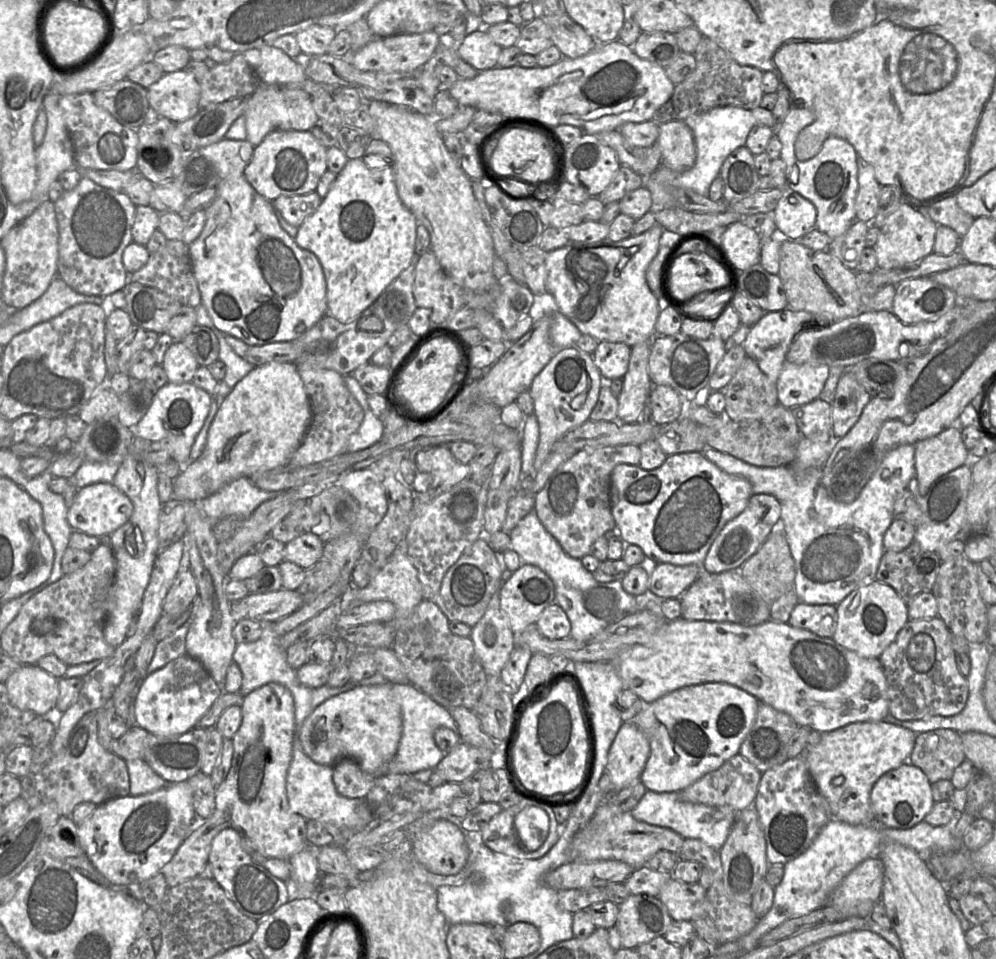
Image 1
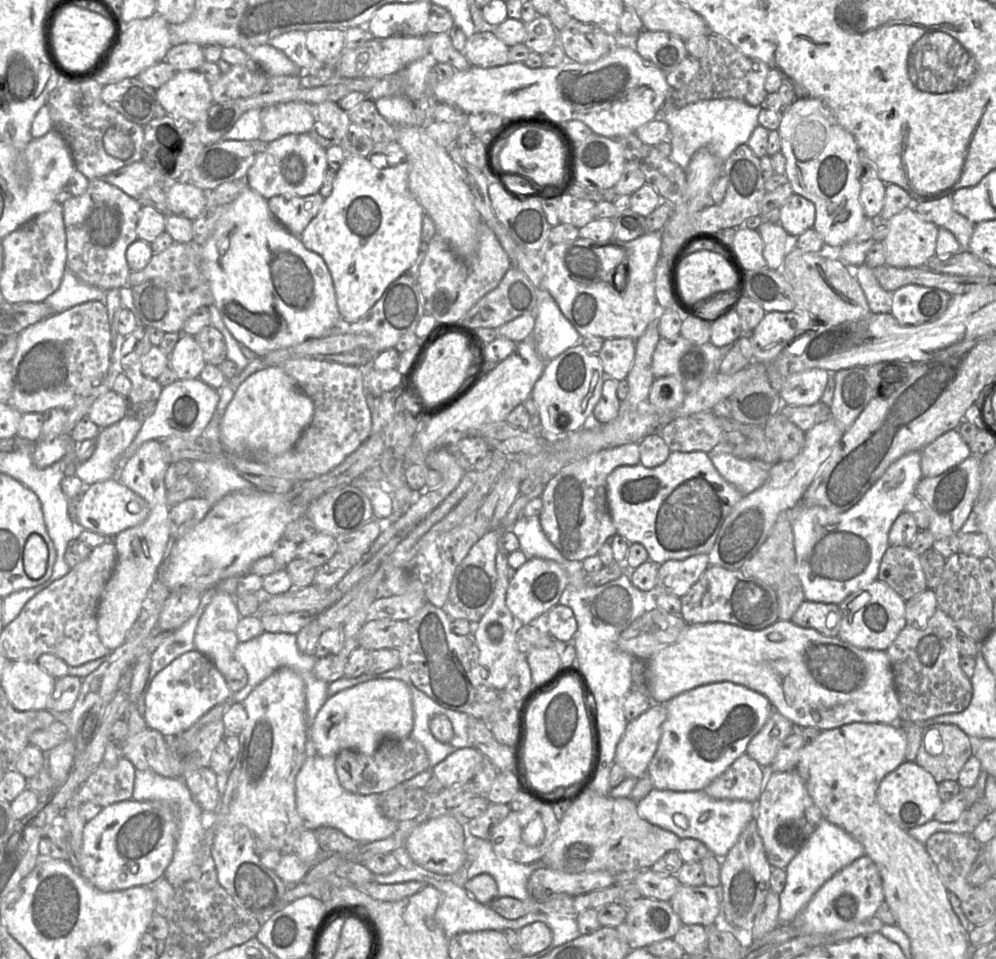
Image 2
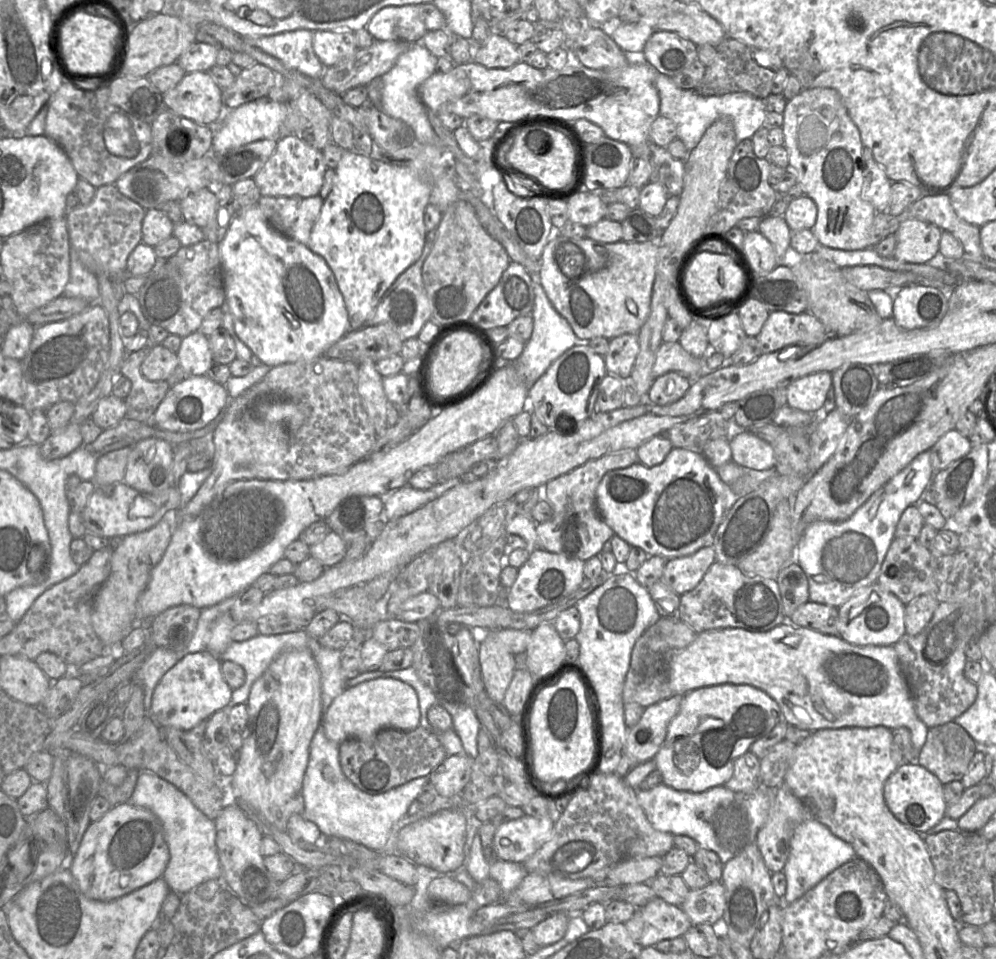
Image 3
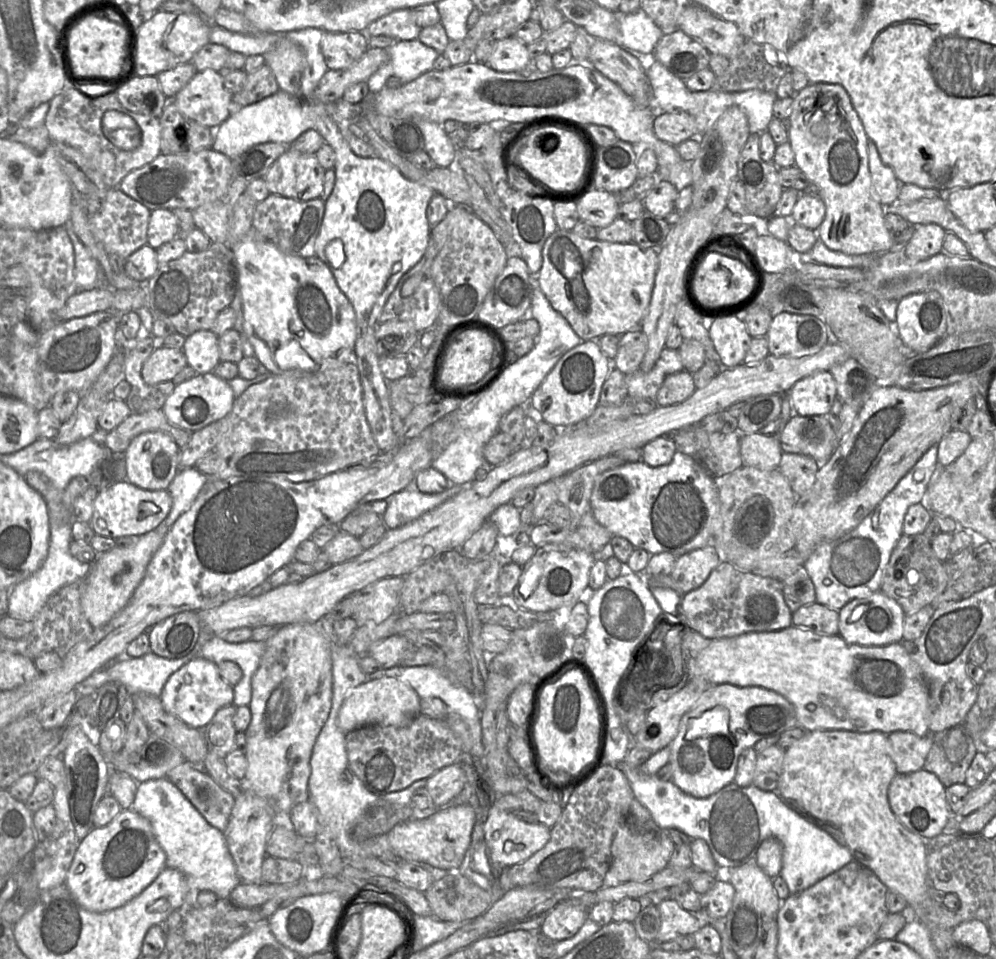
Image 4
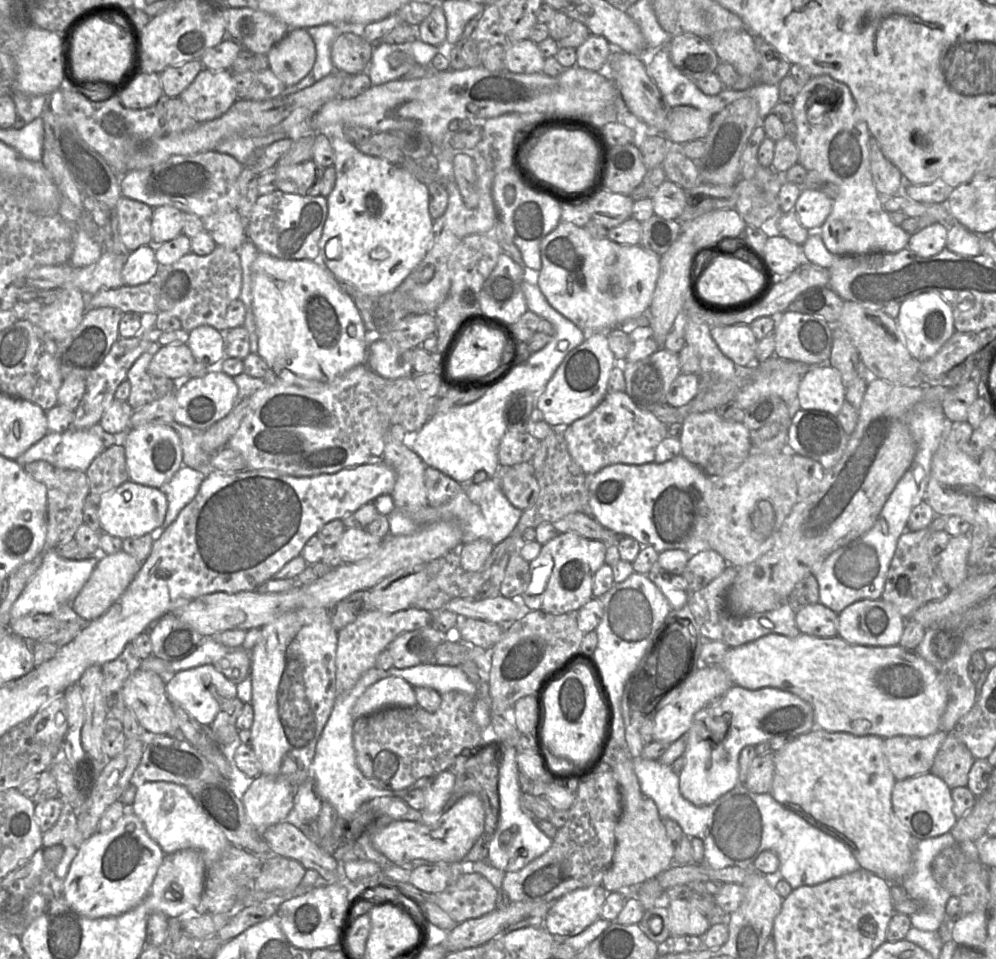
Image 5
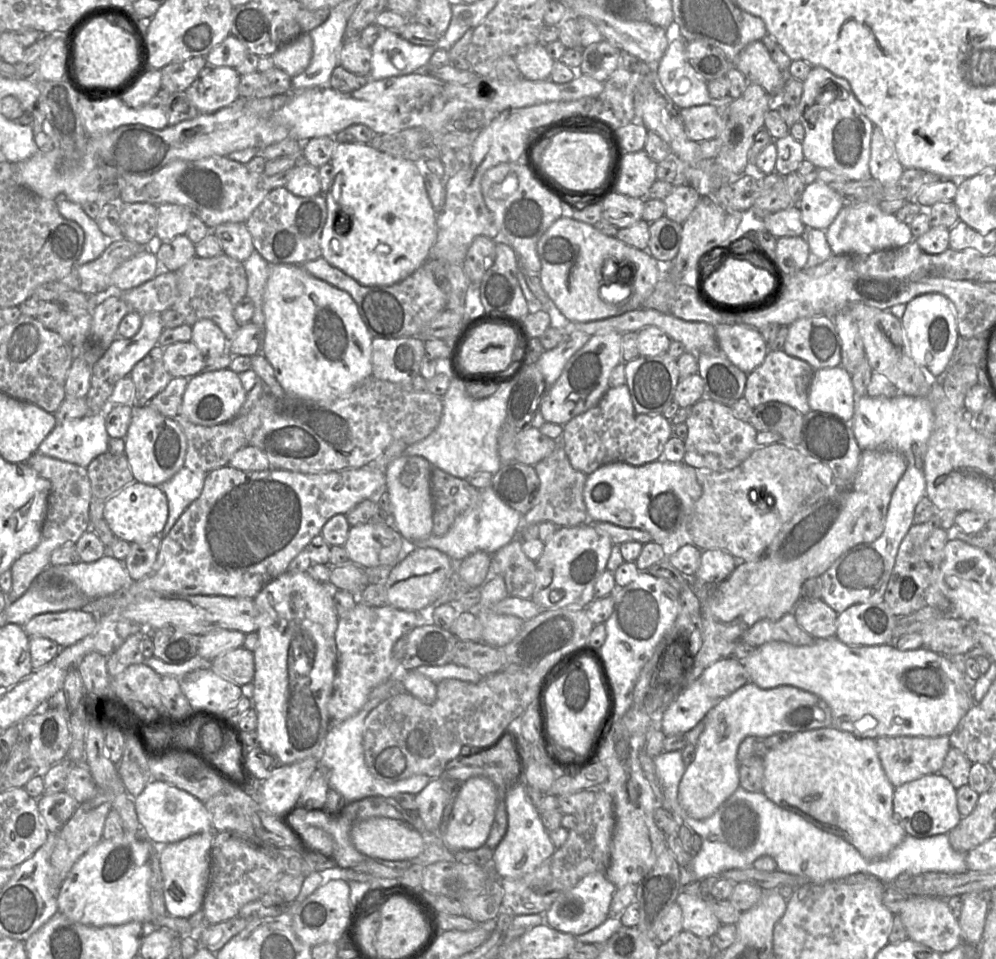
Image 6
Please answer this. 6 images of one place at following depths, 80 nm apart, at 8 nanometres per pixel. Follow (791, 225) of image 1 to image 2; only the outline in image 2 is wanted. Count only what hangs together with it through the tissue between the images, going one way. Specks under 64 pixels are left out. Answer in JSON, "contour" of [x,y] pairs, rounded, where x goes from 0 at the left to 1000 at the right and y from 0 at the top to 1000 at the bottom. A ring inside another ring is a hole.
{"contour":[[[796,201],[782,219],[782,233],[793,245],[795,252],[804,243],[817,236],[818,215],[813,209],[802,202]]]}

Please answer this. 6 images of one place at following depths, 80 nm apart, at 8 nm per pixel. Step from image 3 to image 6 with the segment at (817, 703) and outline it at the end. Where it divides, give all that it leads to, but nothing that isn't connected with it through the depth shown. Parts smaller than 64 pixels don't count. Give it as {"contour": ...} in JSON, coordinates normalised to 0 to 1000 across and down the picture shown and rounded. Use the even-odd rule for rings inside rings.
{"contour":[[[838,664],[818,666],[816,672],[810,674],[777,668],[757,676],[743,688],[752,711],[765,718],[796,715],[822,726],[834,739],[834,758],[862,770],[954,766],[979,733],[979,709],[965,701],[953,685],[938,681],[929,675],[905,679],[897,669],[879,674],[853,674]]]}

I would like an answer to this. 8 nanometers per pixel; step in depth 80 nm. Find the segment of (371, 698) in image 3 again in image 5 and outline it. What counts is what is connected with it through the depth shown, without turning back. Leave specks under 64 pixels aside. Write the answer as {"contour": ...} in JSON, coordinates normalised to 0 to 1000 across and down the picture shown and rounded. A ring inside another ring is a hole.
{"contour":[[[388,706],[371,714],[353,737],[355,751],[389,737],[419,735],[416,716],[402,706]]]}

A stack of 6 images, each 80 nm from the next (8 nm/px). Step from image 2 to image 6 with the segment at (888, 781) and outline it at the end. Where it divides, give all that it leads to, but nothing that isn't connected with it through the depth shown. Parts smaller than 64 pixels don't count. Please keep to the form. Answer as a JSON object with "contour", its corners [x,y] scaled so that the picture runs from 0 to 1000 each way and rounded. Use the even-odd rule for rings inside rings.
{"contour":[[[932,807],[900,821],[897,830],[897,848],[911,871],[929,874],[952,870],[965,855],[961,842],[960,824],[948,809]]]}

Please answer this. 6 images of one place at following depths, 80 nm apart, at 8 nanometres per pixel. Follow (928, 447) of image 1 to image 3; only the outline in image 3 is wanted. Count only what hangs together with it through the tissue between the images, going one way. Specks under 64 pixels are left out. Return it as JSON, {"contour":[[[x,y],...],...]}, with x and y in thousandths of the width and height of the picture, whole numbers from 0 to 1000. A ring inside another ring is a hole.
{"contour":[[[960,448],[947,454],[933,469],[938,492],[951,488],[958,481],[971,474],[976,467],[975,461]]]}

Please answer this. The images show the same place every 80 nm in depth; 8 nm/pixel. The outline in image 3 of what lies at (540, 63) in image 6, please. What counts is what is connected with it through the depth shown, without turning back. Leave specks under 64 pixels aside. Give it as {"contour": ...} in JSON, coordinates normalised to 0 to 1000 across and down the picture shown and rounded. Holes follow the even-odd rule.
{"contour":[[[494,32],[488,45],[477,48],[475,64],[489,71],[510,71],[522,65],[520,48]]]}

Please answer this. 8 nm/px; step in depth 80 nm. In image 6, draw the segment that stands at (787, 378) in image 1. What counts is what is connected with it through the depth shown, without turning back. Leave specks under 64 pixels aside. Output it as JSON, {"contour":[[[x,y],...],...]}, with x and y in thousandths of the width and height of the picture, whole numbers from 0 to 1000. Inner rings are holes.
{"contour":[[[845,381],[818,386],[811,406],[815,429],[836,432],[847,439],[857,433],[857,403],[854,389]]]}

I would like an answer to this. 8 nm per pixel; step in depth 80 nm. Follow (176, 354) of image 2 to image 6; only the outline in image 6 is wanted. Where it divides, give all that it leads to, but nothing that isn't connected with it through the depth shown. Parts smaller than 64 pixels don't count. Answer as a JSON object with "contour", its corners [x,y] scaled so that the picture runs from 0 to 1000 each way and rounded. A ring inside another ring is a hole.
{"contour":[[[205,332],[193,340],[192,355],[207,372],[219,372],[227,368],[229,358],[226,348],[212,333]]]}

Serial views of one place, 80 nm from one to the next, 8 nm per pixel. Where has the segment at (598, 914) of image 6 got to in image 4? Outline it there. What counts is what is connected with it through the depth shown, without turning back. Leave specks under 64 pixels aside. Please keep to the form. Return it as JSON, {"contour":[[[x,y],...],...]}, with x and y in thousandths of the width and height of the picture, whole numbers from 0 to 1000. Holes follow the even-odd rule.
{"contour":[[[574,935],[560,942],[542,966],[545,975],[557,982],[575,977],[590,958],[590,950]]]}

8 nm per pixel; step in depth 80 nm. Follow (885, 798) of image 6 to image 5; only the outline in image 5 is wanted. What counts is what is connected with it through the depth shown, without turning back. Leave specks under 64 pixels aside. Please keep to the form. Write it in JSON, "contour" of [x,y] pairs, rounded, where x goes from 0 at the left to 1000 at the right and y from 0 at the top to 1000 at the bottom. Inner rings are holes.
{"contour":[[[817,759],[815,761],[813,761],[812,763],[808,764],[808,765],[804,765],[802,767],[800,767],[794,775],[792,775],[790,778],[788,778],[787,780],[785,780],[784,782],[782,782],[781,784],[777,784],[777,810],[776,810],[776,815],[775,815],[775,821],[773,824],[773,828],[775,829],[775,831],[784,839],[788,840],[789,843],[791,843],[793,846],[795,847],[800,847],[802,845],[805,845],[808,851],[812,851],[817,853],[820,857],[822,857],[823,859],[827,860],[830,863],[830,870],[840,874],[841,876],[845,877],[846,879],[848,879],[854,886],[854,888],[856,889],[857,894],[859,895],[859,897],[861,898],[861,900],[863,901],[864,905],[866,905],[867,907],[873,908],[876,910],[878,910],[879,912],[881,912],[882,914],[890,918],[891,920],[893,920],[894,922],[902,922],[904,921],[908,914],[910,914],[916,905],[916,891],[917,887],[919,885],[919,876],[923,876],[918,874],[906,860],[905,858],[902,856],[901,852],[899,851],[897,844],[896,844],[896,836],[895,836],[895,827],[896,827],[896,823],[897,820],[899,818],[900,812],[898,811],[897,806],[895,805],[891,791],[887,785],[886,782],[886,776],[887,776],[887,770],[883,769],[883,767],[879,767],[879,766],[870,766],[870,767],[858,767],[855,766],[853,764],[847,764],[847,763],[831,763],[828,762],[826,760],[823,759]]]}

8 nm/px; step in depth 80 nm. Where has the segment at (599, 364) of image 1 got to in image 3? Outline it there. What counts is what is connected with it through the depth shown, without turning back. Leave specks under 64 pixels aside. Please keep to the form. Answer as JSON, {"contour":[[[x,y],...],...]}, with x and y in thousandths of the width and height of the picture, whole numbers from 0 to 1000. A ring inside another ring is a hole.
{"contour":[[[626,348],[611,355],[611,364],[605,372],[610,390],[632,397],[642,367],[640,348]]]}

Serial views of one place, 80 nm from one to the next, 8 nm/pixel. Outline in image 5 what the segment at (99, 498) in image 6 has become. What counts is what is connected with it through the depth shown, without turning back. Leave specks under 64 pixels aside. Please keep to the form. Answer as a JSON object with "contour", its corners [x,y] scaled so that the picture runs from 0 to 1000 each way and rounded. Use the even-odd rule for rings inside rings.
{"contour":[[[115,463],[105,467],[85,494],[89,503],[89,520],[98,527],[103,515],[130,501],[124,465]]]}

